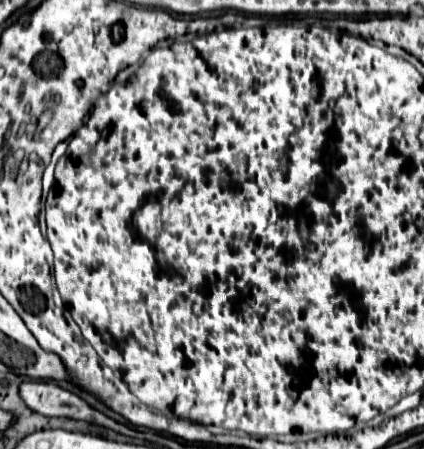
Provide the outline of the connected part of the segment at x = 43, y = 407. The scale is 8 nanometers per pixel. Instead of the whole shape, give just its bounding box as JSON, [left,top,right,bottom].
[20,380,102,426]

